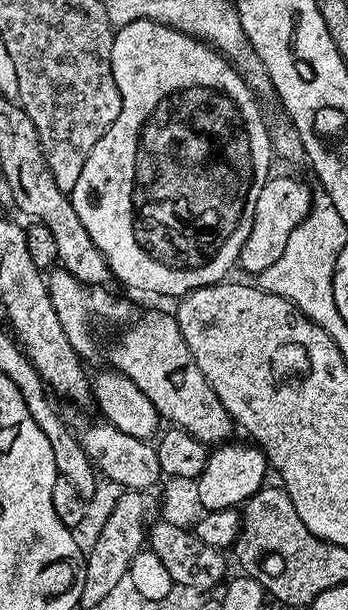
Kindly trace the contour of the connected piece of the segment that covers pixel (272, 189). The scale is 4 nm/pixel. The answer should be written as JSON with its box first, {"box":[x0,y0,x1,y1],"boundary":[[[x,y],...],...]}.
{"box":[238,175,313,277],"boundary":[[[288,175],[270,177],[266,185],[262,185],[262,193],[258,193],[258,205],[254,205],[254,225],[250,229],[250,237],[246,237],[246,245],[242,245],[242,253],[238,260],[239,270],[249,271],[252,277],[259,277],[278,257],[282,257],[282,249],[286,249],[286,241],[290,241],[290,233],[303,221],[312,210],[313,192],[300,179],[291,179]]]}

